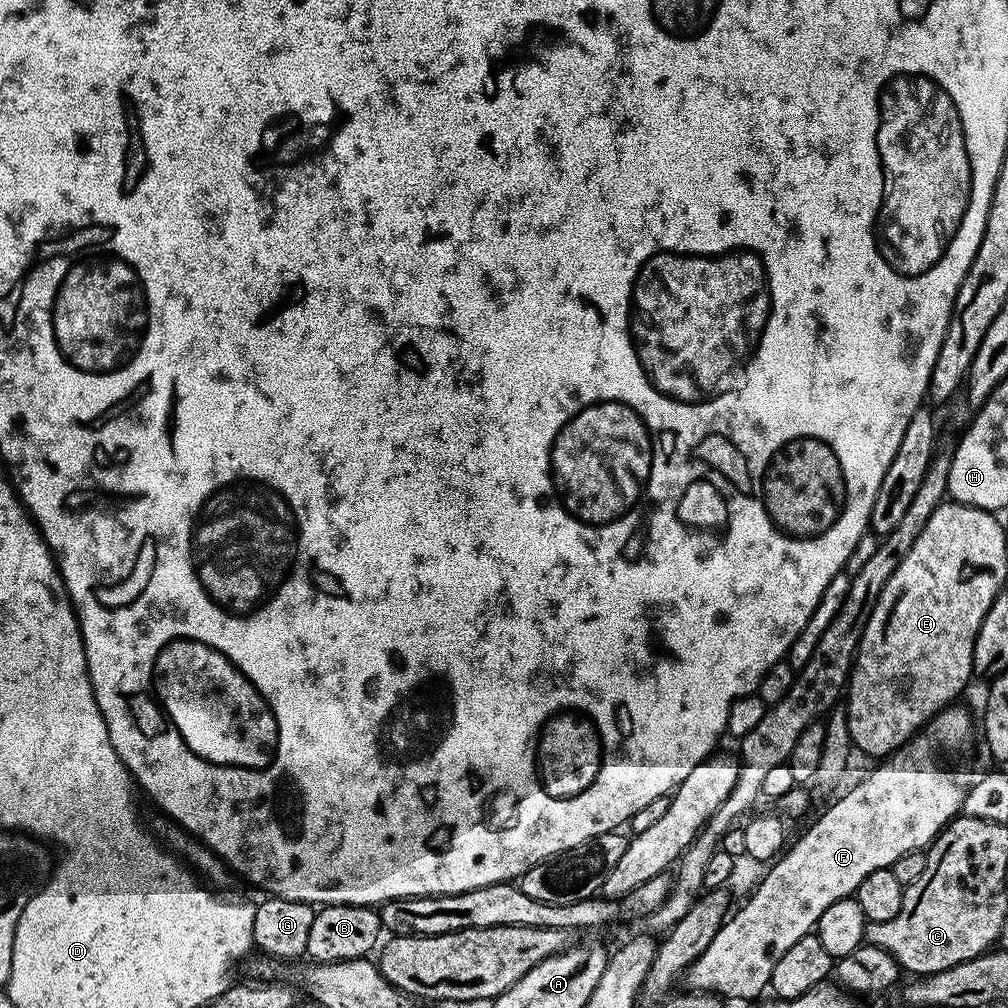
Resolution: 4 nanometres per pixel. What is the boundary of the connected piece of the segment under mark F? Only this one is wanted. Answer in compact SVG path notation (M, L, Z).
M949 706L943 708L941 712L936 713L923 729L916 733L903 748L899 749L891 757L892 764L884 764L888 762L880 762L876 769L869 774L865 780L860 780L845 796L840 796L796 841L787 845L786 851L771 865L772 868L760 880L760 885L756 888L756 893L737 910L736 913L729 915L724 923L714 934L714 938L710 942L710 946L706 946L704 953L688 967L686 973L687 987L693 992L710 992L725 1001L731 1000L752 1000L755 1001L761 995L760 991L767 989L772 982L774 974L774 966L778 966L778 958L782 958L782 954L786 954L786 950L790 950L790 946L794 946L794 942L798 942L798 938L809 935L815 929L817 922L822 918L822 914L826 910L826 906L834 906L834 902L849 899L855 893L856 887L862 882L862 878L866 878L866 874L874 874L874 870L879 868L891 868L894 862L898 862L898 858L902 858L902 854L907 852L918 852L927 849L932 841L936 839L944 830L945 824L950 823L953 818L963 809L964 793L966 784L960 781L960 776L956 772L951 772L946 765L940 761L940 748L957 748L960 752L968 752L972 748L972 739L977 739L978 732L972 729L972 716L964 708L956 708L957 706Z

